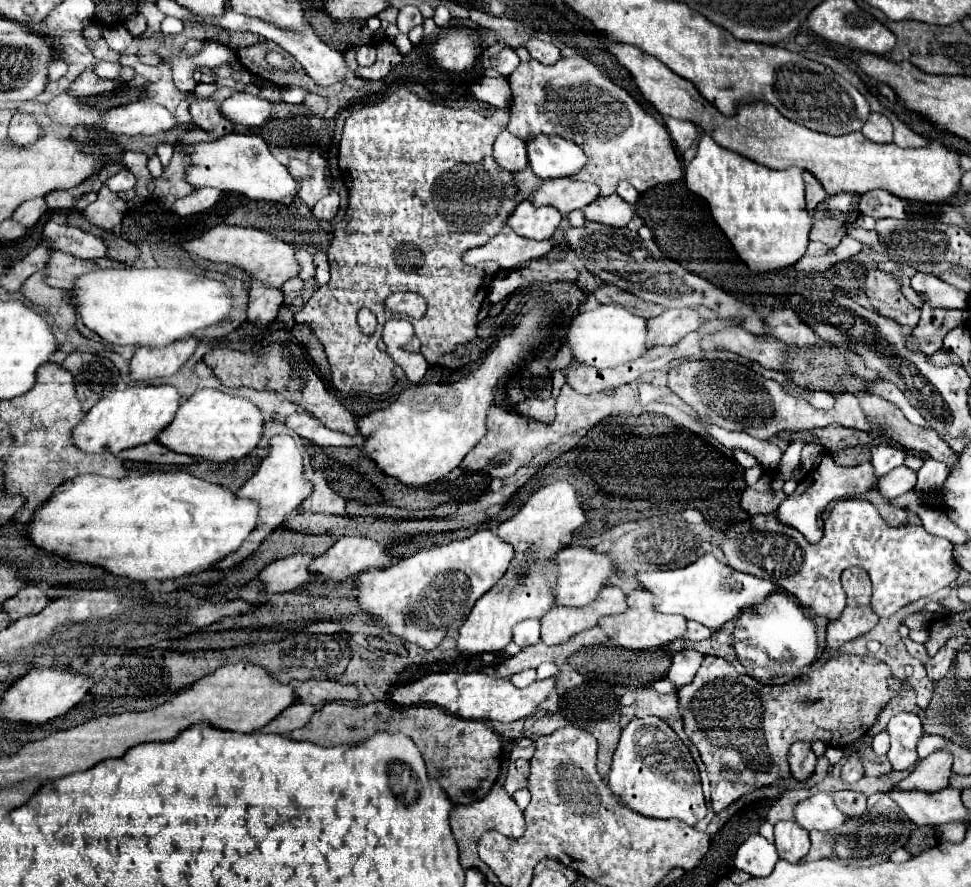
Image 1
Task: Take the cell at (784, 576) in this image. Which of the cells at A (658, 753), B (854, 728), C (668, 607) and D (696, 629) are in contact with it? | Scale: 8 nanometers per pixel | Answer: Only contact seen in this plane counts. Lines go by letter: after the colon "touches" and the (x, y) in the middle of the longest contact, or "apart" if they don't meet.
A: apart
B: touches (845, 593)
C: touches (752, 575)
D: apart

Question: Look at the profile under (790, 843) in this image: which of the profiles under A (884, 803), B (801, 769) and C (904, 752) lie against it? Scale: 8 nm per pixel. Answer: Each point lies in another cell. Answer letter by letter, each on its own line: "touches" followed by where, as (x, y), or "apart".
A: touches (810, 845)
B: apart
C: apart

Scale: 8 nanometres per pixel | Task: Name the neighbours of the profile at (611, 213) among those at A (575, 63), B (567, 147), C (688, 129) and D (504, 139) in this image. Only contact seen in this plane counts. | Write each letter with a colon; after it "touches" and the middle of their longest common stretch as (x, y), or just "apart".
A: touches (606, 195)
B: apart
C: apart
D: apart

